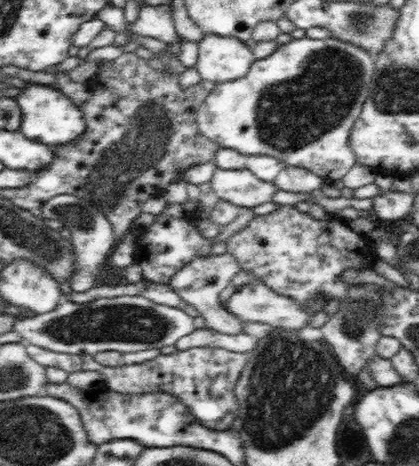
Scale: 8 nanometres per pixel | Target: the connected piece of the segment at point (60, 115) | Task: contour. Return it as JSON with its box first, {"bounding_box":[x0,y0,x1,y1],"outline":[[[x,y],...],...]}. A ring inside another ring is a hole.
{"bounding_box":[16,82,86,146],"outline":[[[27,82],[16,97],[21,110],[21,133],[33,142],[60,146],[72,144],[85,131],[86,123],[79,109],[67,95],[57,87]]]}

